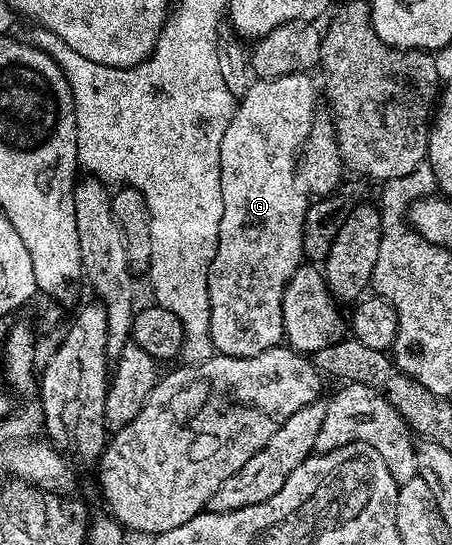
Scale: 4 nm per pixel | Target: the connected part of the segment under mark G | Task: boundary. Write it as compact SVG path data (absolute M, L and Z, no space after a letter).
M294 73L255 80L237 102L232 123L228 123L224 139L220 139L220 191L224 199L224 215L220 215L218 246L208 271L208 299L210 338L215 350L223 357L260 355L275 348L284 337L284 291L304 261L302 232L308 197L300 184L298 172L302 144L308 139L308 131L316 120L312 77L306 73Z

